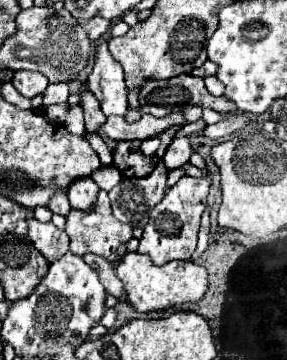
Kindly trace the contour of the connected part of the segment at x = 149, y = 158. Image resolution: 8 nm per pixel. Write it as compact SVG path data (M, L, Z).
M166 129L166 133L144 141L142 151L138 149L138 141L118 141L112 151L114 167L120 169L126 177L144 177L154 171L154 165L162 159L166 147L174 139L178 129Z

